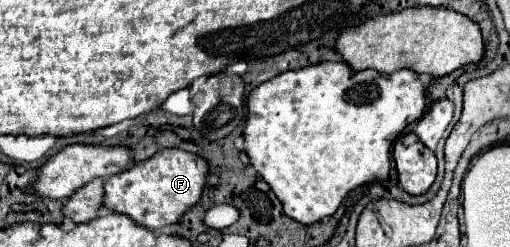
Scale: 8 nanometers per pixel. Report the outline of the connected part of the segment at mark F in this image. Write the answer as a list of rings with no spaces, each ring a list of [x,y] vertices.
[[[179,148],[159,150],[151,158],[133,164],[117,176],[111,176],[105,182],[103,206],[113,212],[131,216],[137,224],[147,226],[149,230],[159,230],[167,224],[177,222],[179,216],[183,216],[191,206],[199,202],[207,174],[209,164],[203,156]]]

